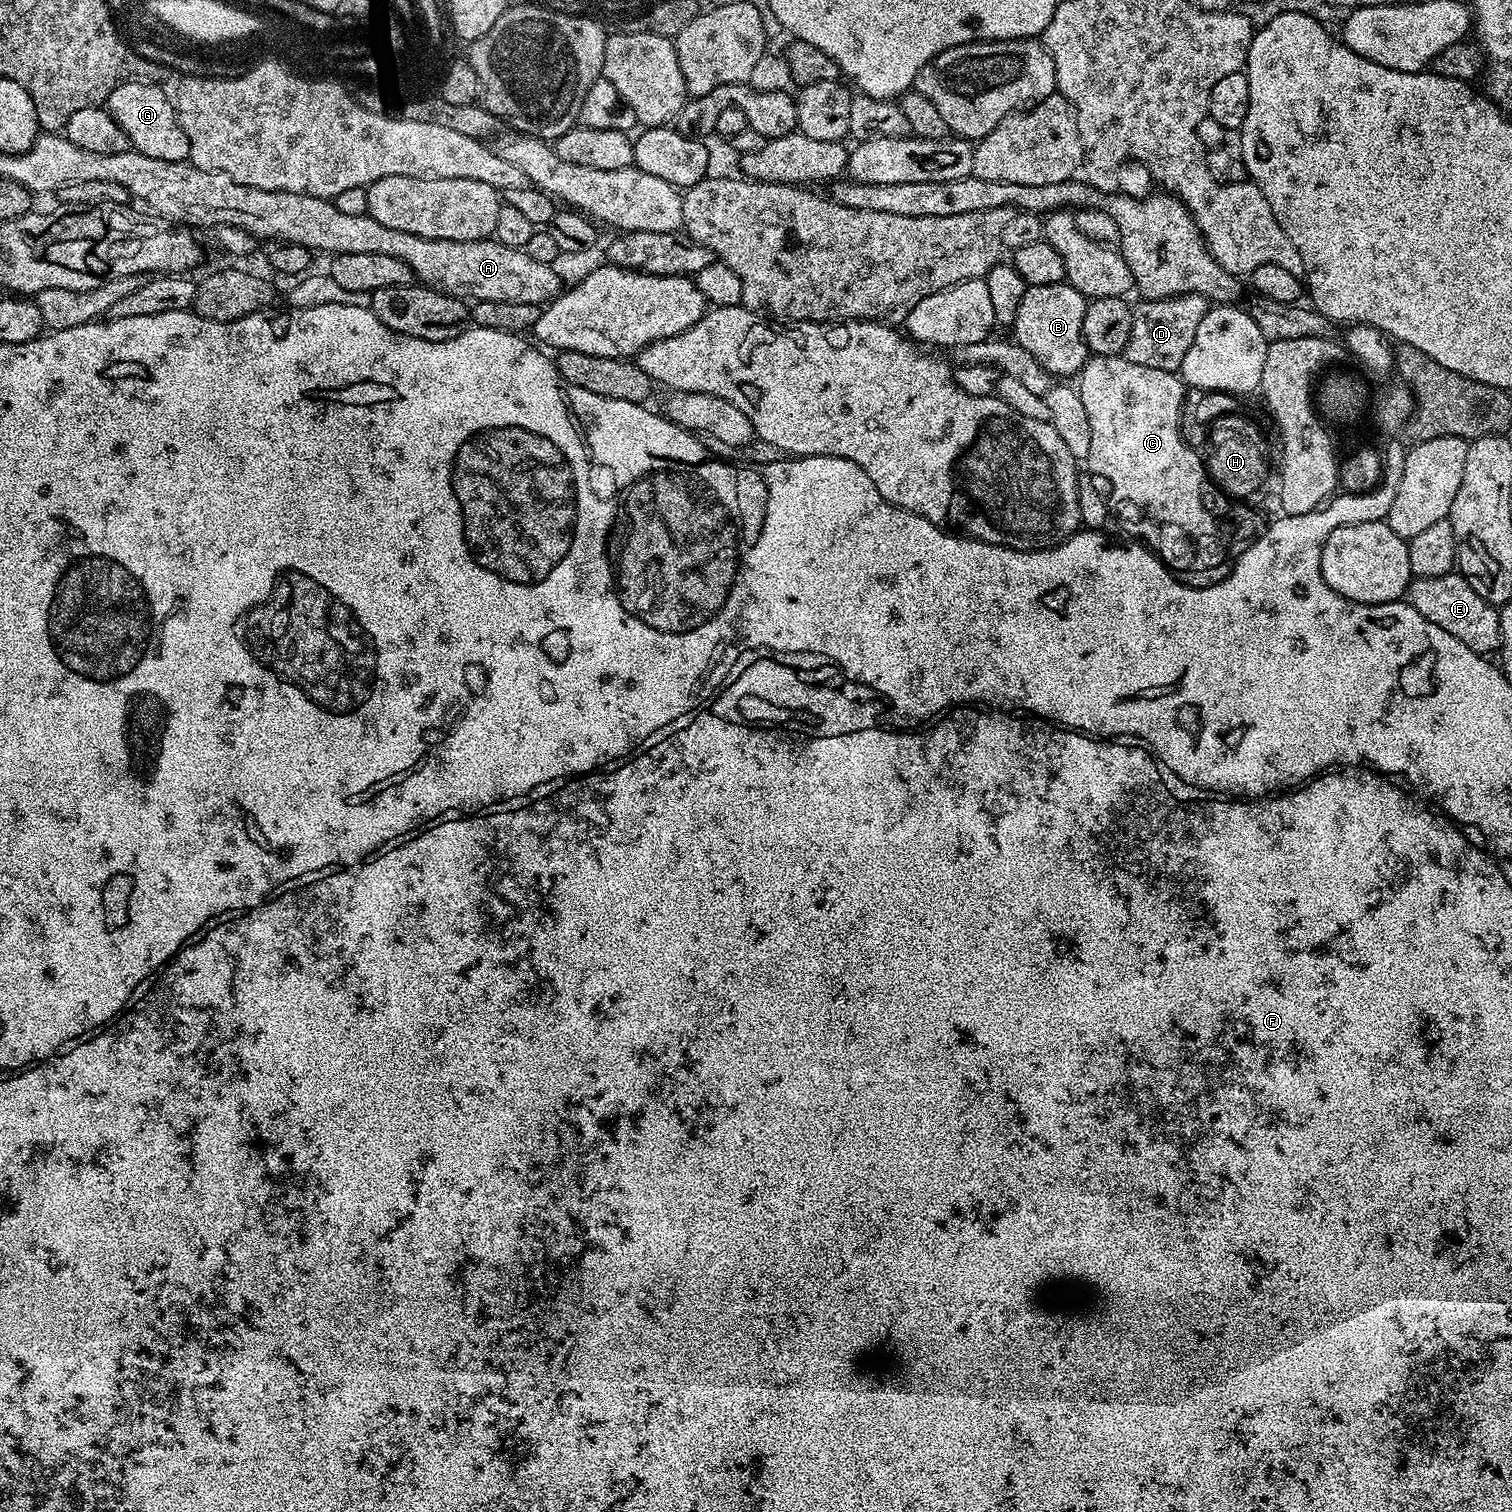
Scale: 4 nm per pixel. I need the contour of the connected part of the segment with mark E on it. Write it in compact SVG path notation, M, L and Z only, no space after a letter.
M1455 571L1438 578L1413 579L1408 585L1406 602L1414 606L1422 618L1434 622L1434 626L1442 626L1446 634L1458 638L1458 642L1466 642L1470 650L1492 654L1500 647L1500 613L1497 605L1481 598L1474 586L1470 586L1470 582L1466 582L1466 578Z

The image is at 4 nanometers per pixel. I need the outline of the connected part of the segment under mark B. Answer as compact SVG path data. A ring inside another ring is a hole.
M1067 282L1029 286L1022 298L1022 306L1018 306L1018 318L1014 325L1016 343L1030 350L1040 365L1057 377L1075 377L1090 355L1083 336L1083 315L1088 303L1085 296Z

